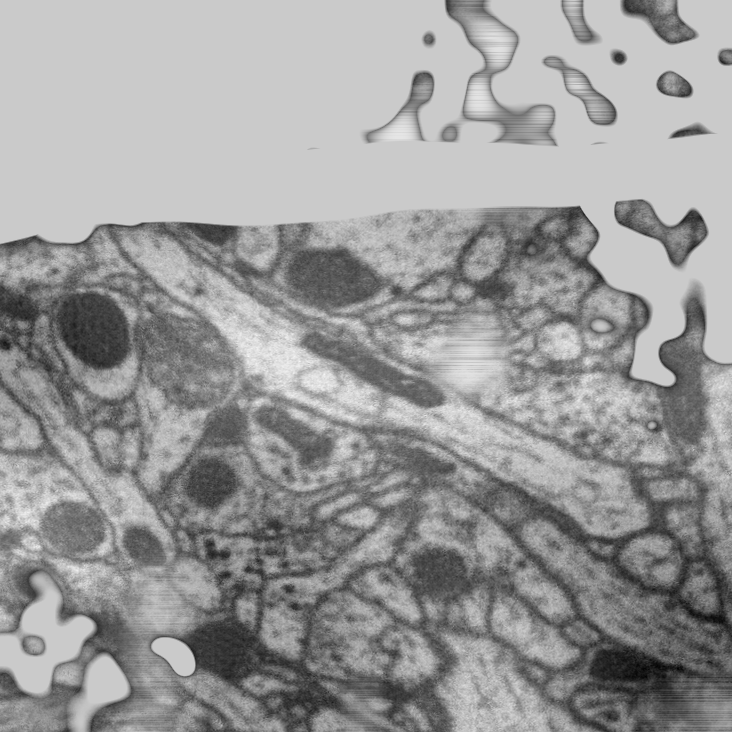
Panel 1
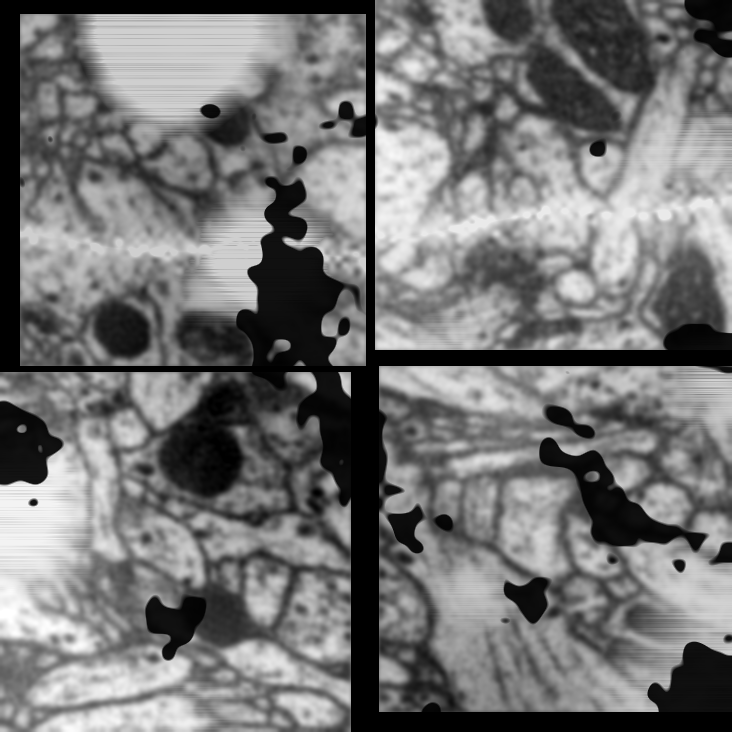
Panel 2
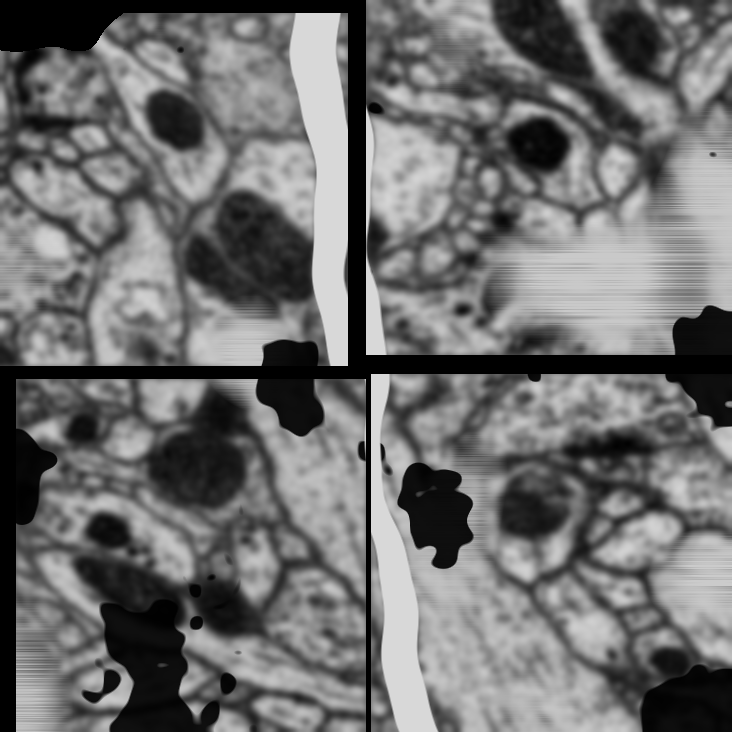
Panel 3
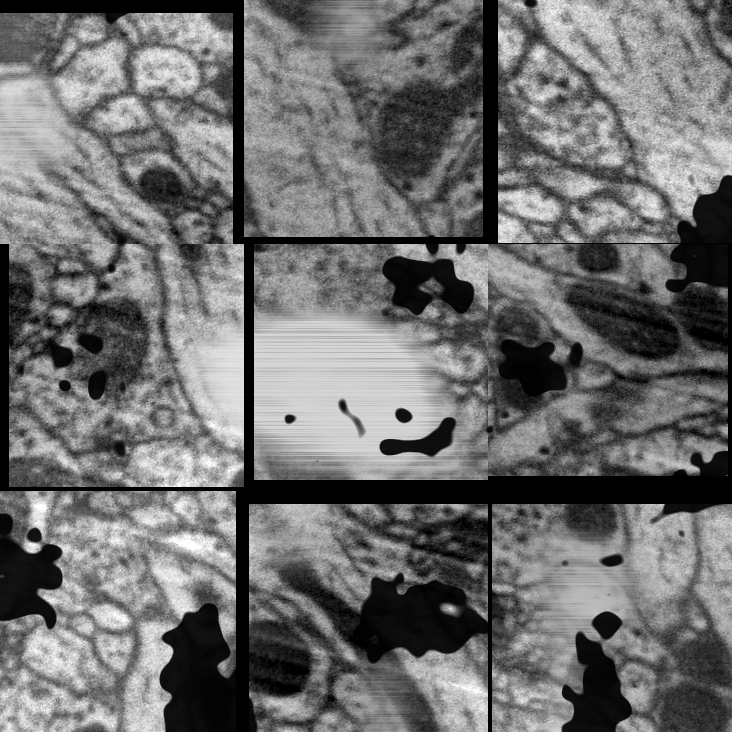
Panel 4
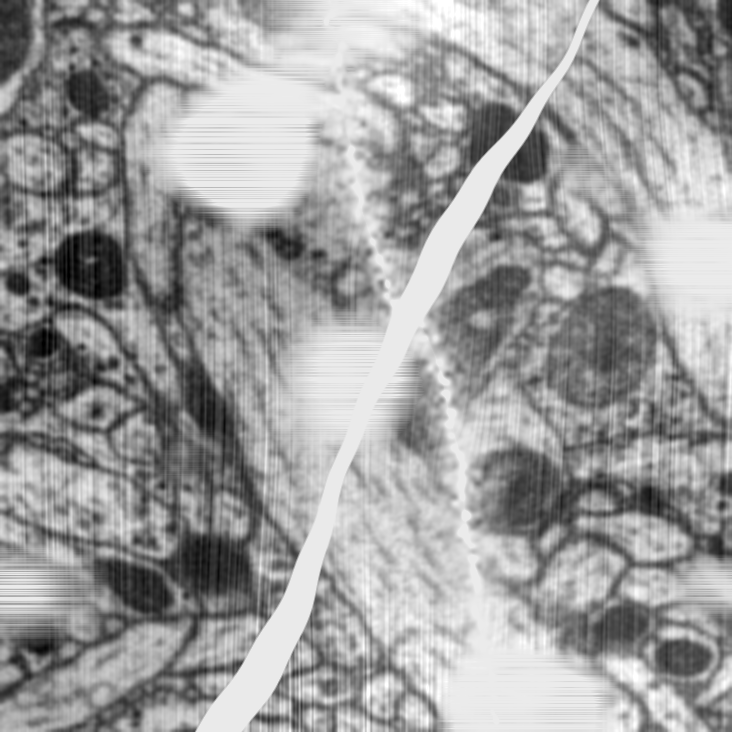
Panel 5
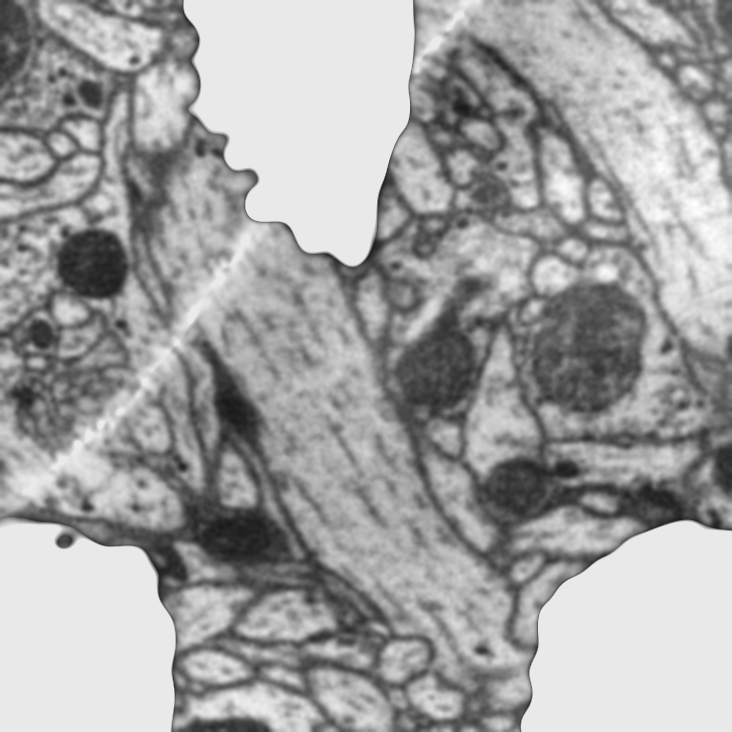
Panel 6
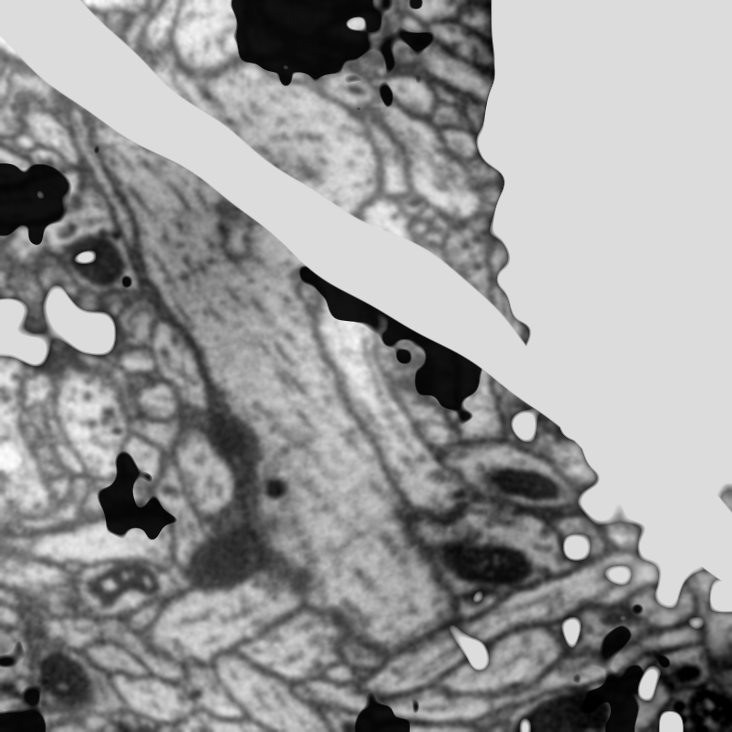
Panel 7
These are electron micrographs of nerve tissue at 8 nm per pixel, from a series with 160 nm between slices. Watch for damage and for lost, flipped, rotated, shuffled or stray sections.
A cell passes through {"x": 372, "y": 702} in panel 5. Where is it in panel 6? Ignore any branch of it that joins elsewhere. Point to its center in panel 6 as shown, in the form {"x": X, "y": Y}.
{"x": 400, "y": 660}

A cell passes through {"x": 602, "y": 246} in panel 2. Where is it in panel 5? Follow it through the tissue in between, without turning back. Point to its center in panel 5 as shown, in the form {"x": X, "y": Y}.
{"x": 573, "y": 210}

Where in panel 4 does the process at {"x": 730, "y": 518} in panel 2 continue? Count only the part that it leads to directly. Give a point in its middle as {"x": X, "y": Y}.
{"x": 156, "y": 71}

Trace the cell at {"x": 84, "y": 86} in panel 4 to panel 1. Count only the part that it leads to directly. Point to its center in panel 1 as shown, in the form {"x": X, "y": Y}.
{"x": 653, "y": 559}

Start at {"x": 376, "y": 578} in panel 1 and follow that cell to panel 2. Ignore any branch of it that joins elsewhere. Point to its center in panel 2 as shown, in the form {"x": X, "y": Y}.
{"x": 292, "y": 538}

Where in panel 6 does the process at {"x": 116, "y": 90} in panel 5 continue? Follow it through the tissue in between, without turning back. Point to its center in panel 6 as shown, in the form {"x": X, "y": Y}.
{"x": 63, "y": 83}

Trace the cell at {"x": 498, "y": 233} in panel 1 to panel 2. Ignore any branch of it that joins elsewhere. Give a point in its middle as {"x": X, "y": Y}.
{"x": 472, "y": 192}

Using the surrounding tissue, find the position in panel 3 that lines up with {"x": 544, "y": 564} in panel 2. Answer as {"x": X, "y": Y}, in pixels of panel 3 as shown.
{"x": 542, "y": 590}

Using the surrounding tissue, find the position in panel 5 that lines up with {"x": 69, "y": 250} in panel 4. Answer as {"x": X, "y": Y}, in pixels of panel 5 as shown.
{"x": 563, "y": 248}

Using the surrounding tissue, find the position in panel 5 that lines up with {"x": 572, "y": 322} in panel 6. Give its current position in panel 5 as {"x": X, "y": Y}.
{"x": 580, "y": 327}

